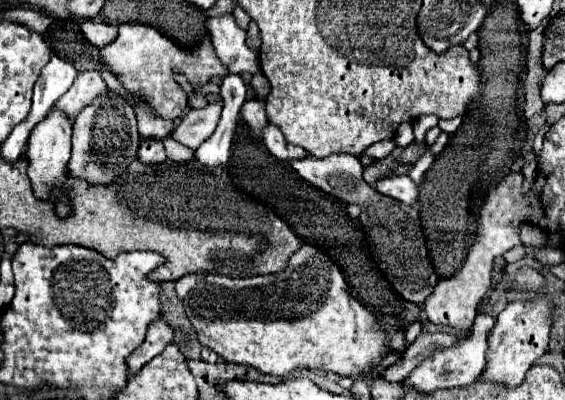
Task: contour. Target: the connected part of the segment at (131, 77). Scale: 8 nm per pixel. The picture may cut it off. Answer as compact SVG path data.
M120 24L116 40L102 48L100 56L108 70L118 76L126 90L130 90L140 102L146 102L154 114L172 120L182 118L188 108L188 96L176 84L174 72L182 72L196 90L200 90L200 86L204 86L210 78L228 74L220 58L214 54L210 36L202 40L200 48L196 48L194 52L186 52L176 46L170 38L162 36L156 28L144 24Z

